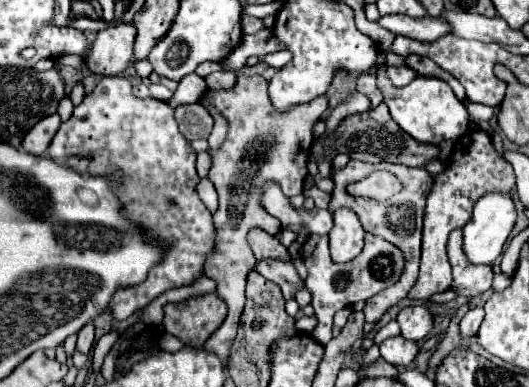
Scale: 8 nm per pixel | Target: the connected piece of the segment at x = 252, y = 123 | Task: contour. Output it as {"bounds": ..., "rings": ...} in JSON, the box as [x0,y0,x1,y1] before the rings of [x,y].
{"bounds":[204,76,328,366],"rings":[[[238,76],[234,90],[208,90],[204,102],[208,102],[208,98],[212,98],[216,108],[226,116],[226,120],[230,122],[230,130],[222,148],[216,152],[210,150],[212,154],[210,182],[216,186],[218,192],[218,210],[212,214],[216,228],[216,242],[212,254],[206,258],[204,274],[218,282],[216,292],[228,304],[228,316],[224,324],[208,338],[204,350],[214,352],[226,366],[228,352],[236,336],[240,314],[246,300],[244,298],[246,276],[256,262],[246,236],[252,228],[262,228],[272,236],[280,232],[280,222],[260,206],[260,190],[266,180],[274,180],[282,186],[284,194],[288,196],[302,192],[304,178],[308,174],[306,160],[314,144],[312,126],[328,108],[328,100],[326,96],[318,96],[308,104],[294,106],[290,112],[280,114],[274,110],[270,102],[268,82],[262,76]]]}

